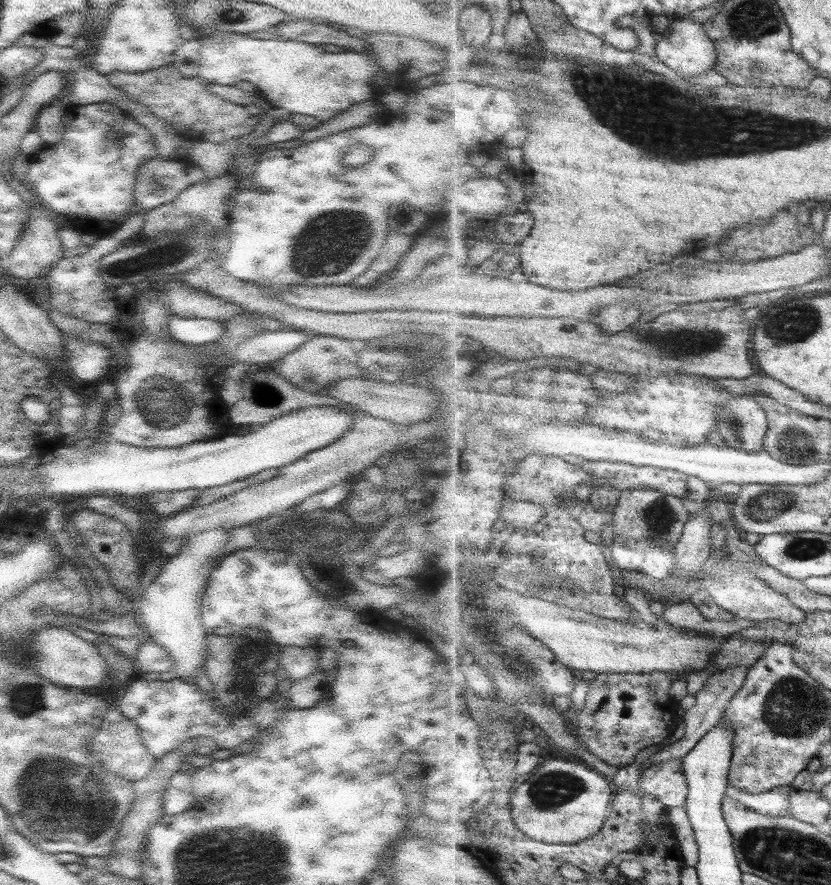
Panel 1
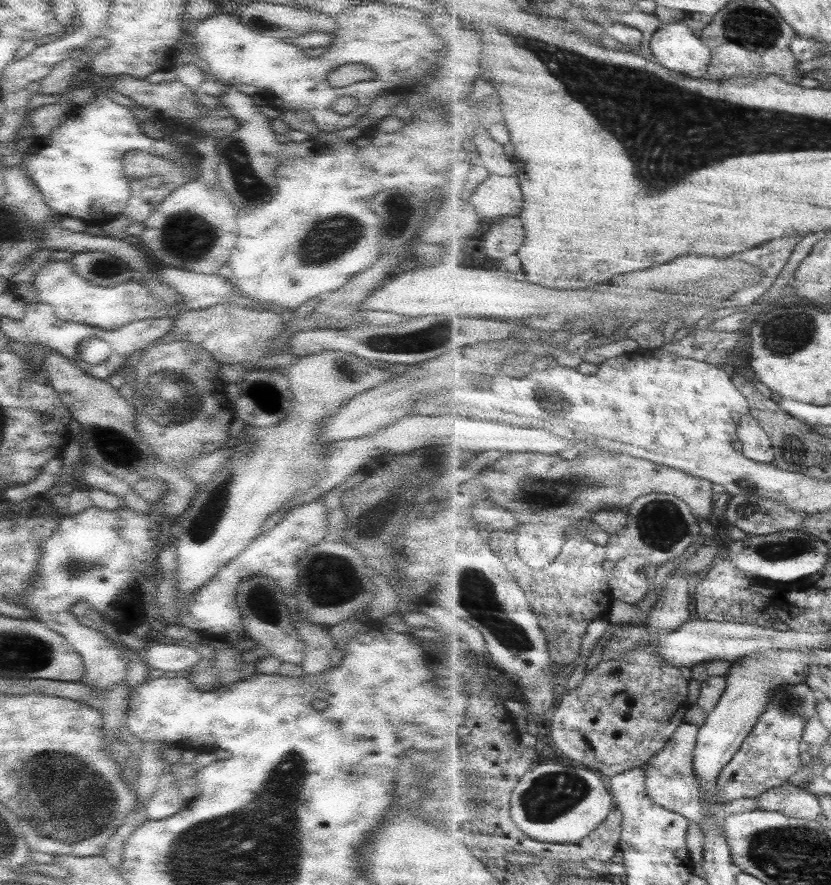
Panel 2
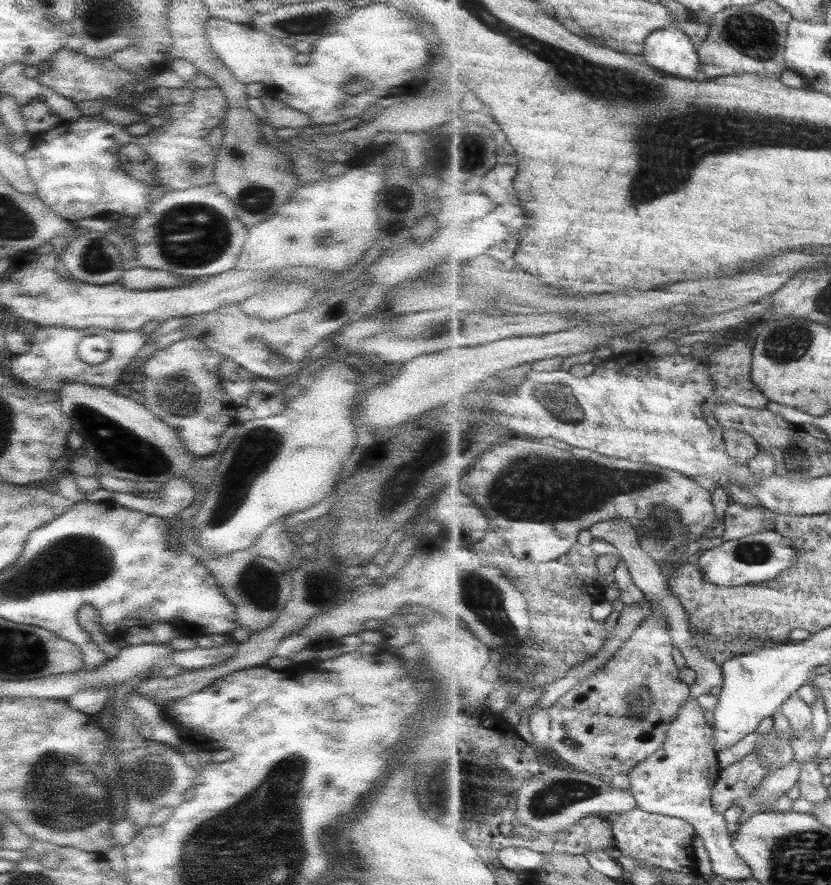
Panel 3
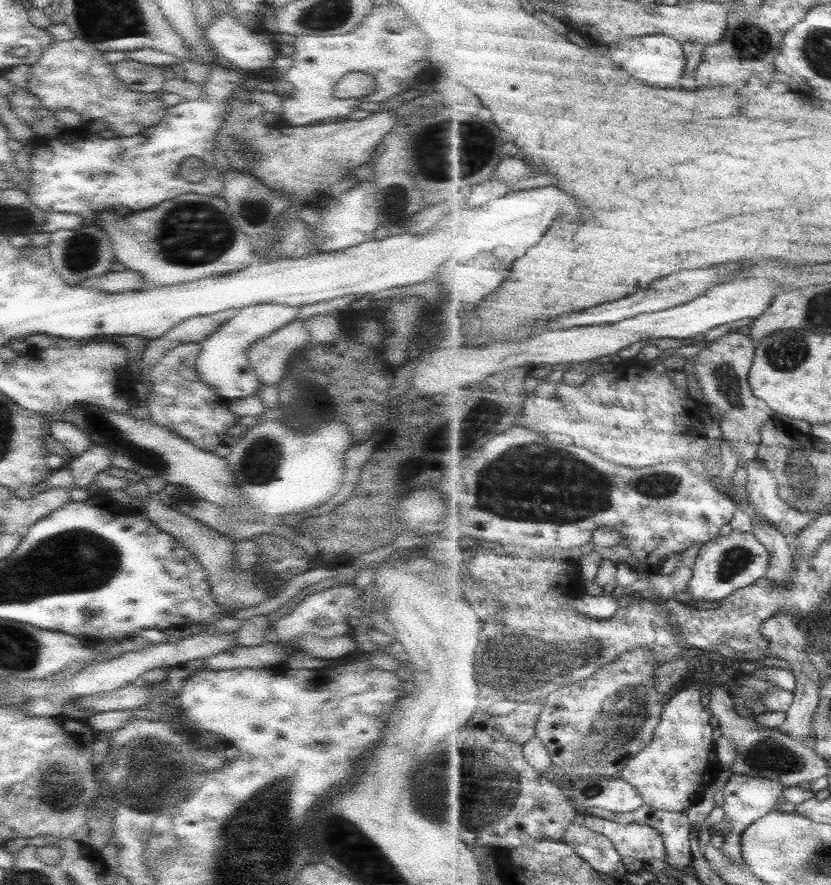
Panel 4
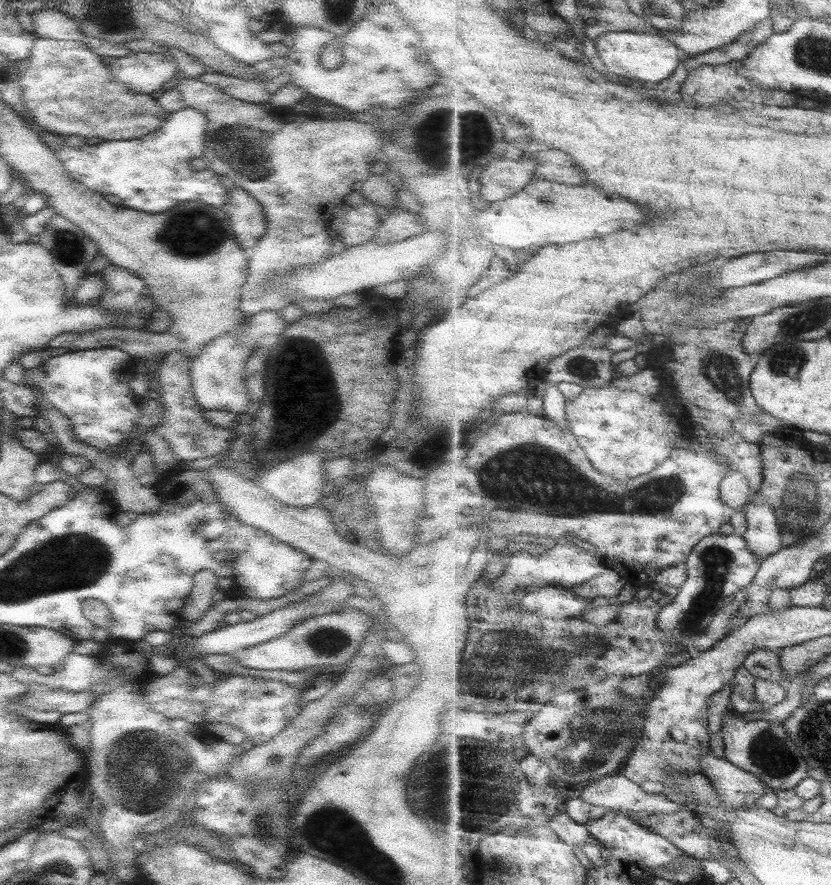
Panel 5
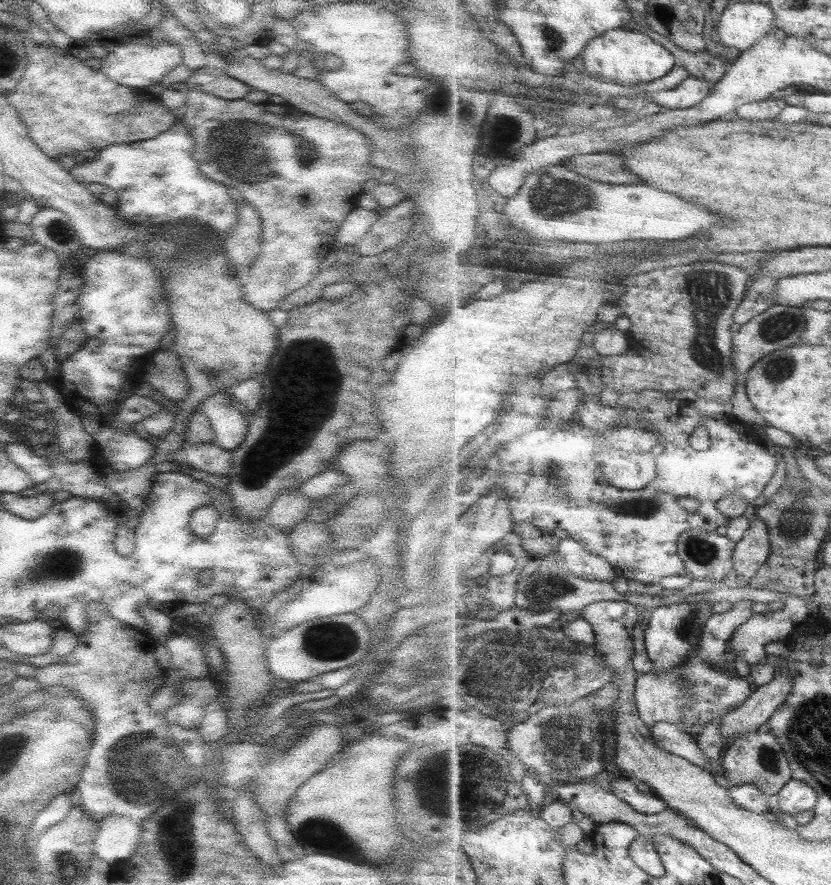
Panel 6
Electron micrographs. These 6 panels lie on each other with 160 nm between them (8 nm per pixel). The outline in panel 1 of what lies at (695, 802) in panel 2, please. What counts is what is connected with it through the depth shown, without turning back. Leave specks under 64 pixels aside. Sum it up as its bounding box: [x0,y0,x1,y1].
[642,759,689,808]

